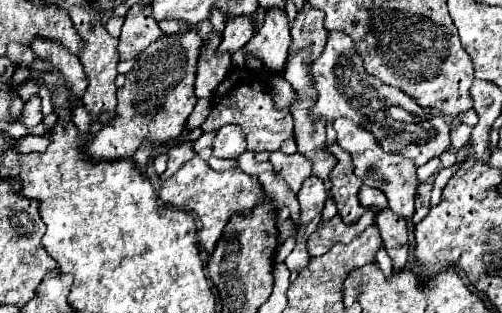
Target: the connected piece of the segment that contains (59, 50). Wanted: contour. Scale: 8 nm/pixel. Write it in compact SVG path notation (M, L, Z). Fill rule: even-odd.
M39 35L31 41L31 49L37 57L41 57L53 65L53 69L51 69L53 75L59 75L59 87L51 95L53 105L73 109L73 105L69 103L69 95L75 93L81 97L87 89L87 75L83 71L81 61L77 59L77 55L69 53L61 43L39 37Z

